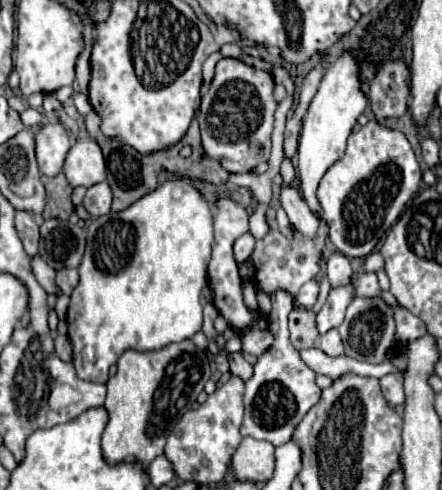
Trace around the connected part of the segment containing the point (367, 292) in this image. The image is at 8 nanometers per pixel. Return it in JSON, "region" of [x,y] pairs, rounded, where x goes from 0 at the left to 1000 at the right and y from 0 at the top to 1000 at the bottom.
{"region":[[[848,557],[817,561],[812,573],[808,573],[808,586],[803,586],[803,602],[808,606],[853,606],[853,602],[862,602],[853,561]]]}

